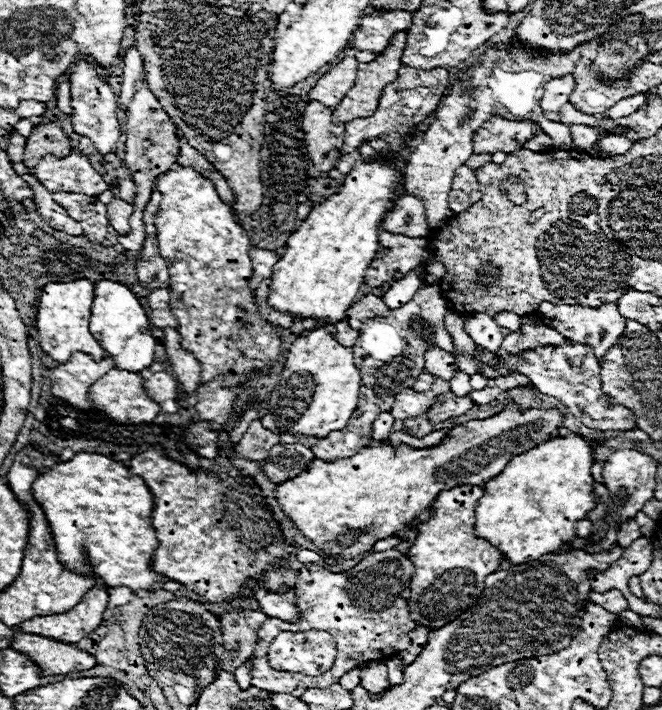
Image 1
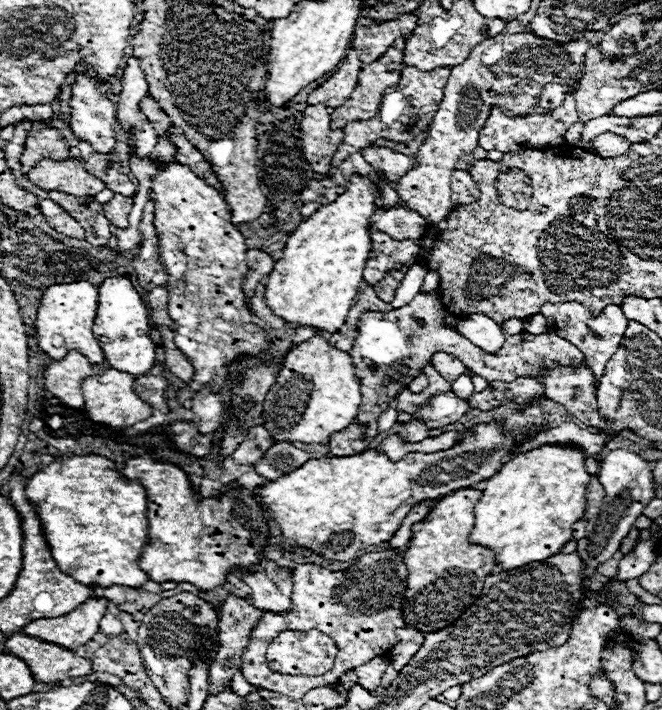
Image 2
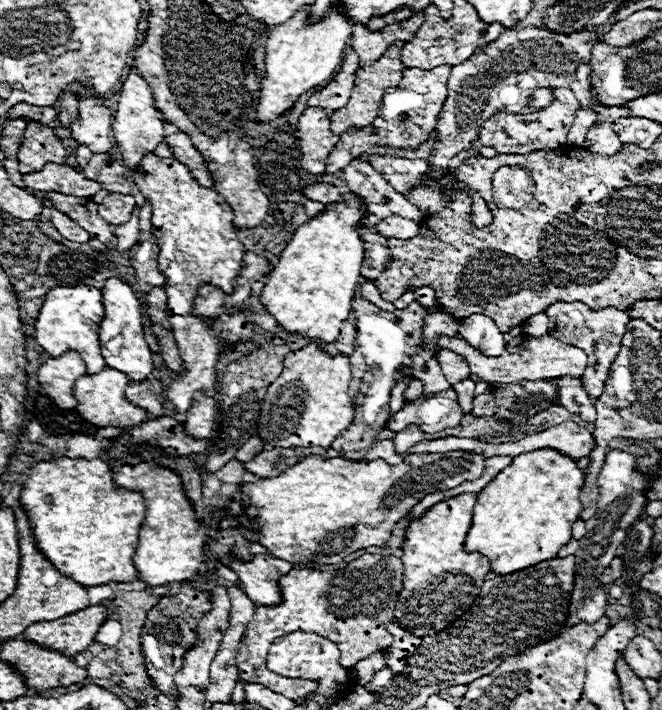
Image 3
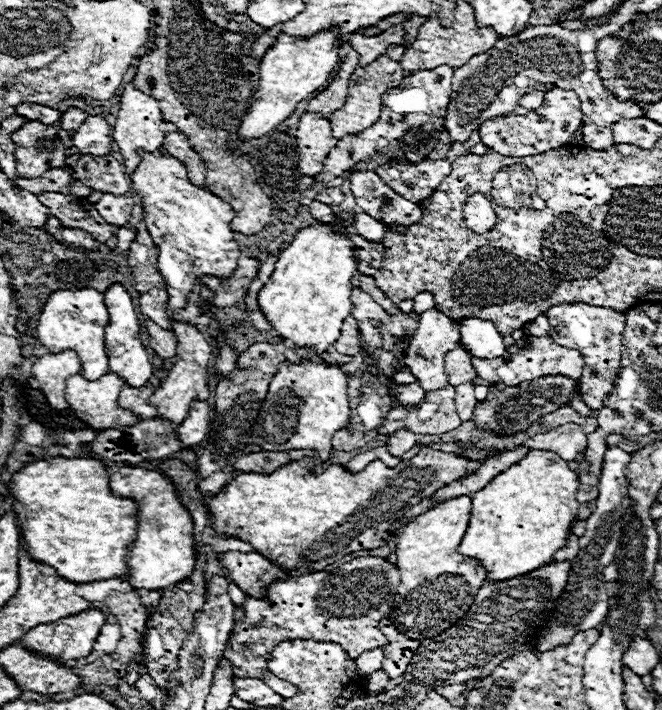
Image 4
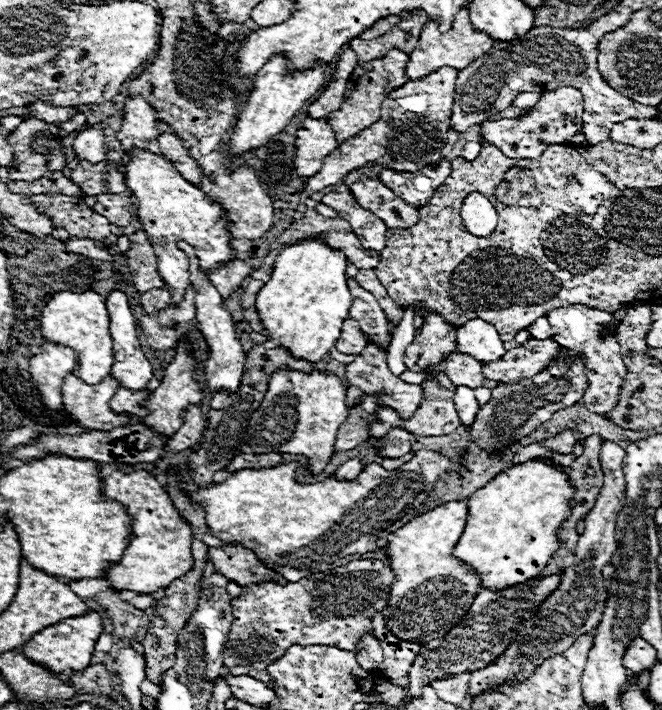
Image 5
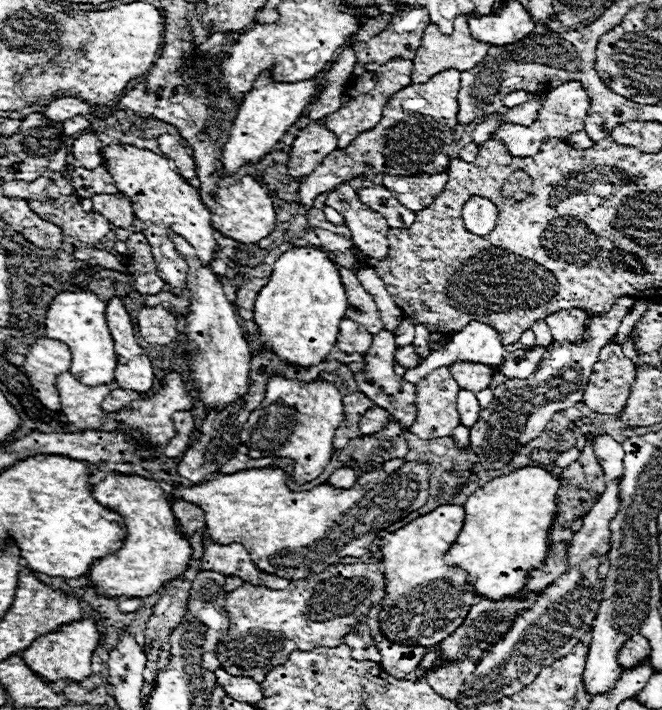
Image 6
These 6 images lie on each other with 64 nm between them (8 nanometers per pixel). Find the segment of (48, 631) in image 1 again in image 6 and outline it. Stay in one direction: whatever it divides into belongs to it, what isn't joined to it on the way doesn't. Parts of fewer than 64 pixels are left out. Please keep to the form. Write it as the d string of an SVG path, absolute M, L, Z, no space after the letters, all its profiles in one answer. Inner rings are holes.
M78 620L76 624L68 624L48 636L40 636L36 644L28 652L22 652L22 660L28 664L28 668L40 676L46 682L56 680L70 680L70 682L82 682L92 674L92 654L98 646L98 630L92 620Z

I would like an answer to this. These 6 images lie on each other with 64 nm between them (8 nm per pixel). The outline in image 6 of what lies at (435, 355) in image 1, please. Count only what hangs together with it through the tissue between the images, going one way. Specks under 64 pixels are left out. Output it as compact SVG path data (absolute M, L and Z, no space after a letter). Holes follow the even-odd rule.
M452 364L452 376L460 384L460 388L480 392L490 386L494 370L484 364Z

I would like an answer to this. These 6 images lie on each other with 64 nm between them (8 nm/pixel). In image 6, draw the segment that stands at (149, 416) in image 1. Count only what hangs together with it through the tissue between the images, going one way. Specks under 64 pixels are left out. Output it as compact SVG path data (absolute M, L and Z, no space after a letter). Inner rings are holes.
M62 372L56 376L56 390L60 394L62 408L60 412L68 420L68 424L76 426L78 430L114 430L118 428L116 420L108 418L102 410L100 404L108 392L112 392L112 386L86 386L80 384L70 372Z

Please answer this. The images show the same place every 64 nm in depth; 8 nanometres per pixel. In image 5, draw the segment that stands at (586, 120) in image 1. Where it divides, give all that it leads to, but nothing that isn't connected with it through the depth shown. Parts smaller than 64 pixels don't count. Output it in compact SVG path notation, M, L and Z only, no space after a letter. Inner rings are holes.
M562 86L550 92L544 92L540 102L524 118L502 118L494 122L484 122L480 126L482 138L490 144L496 144L506 156L512 158L536 158L548 144L568 144L574 134L582 130L584 98L578 88Z

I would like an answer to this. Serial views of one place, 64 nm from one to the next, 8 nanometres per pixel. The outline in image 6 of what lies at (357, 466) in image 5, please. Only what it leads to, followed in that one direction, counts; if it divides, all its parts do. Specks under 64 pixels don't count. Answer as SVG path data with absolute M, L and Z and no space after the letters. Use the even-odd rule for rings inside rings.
M342 466L342 468L338 468L338 470L328 478L328 484L336 486L336 488L352 488L354 482L356 482L356 478L358 478L358 472L356 472L354 468Z

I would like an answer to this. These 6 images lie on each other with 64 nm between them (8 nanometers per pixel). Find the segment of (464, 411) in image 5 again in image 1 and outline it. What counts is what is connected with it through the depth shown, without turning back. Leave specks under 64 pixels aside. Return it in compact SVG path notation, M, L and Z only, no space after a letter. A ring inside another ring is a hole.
M456 372L456 376L452 378L450 382L450 388L456 396L466 396L472 392L472 386L470 386L470 376L466 372Z

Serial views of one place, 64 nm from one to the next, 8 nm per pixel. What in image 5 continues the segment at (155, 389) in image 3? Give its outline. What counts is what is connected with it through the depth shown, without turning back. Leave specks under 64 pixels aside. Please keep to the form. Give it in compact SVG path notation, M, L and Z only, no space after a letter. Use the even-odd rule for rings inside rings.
M120 386L110 400L110 408L114 412L128 412L128 414L134 414L134 416L146 416L140 402L146 400L148 394L150 394L148 390L130 390L130 388Z

